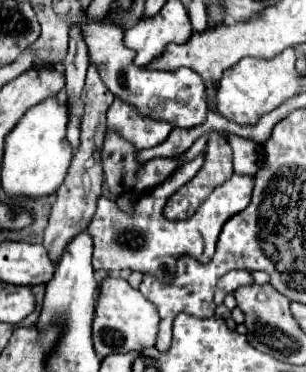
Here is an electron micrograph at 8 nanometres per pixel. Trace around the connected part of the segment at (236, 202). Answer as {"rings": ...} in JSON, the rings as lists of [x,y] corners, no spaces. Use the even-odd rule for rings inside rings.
{"rings":[[[206,149],[200,151],[200,155],[188,163],[184,163],[176,173],[172,173],[164,183],[142,195],[136,205],[134,205],[134,215],[126,215],[124,211],[118,209],[116,201],[100,197],[98,199],[98,209],[88,225],[88,233],[94,239],[94,259],[92,265],[96,271],[120,271],[124,267],[136,269],[142,273],[156,275],[158,279],[166,277],[166,267],[172,267],[174,261],[180,255],[192,255],[200,263],[210,263],[214,255],[214,247],[218,241],[218,235],[232,215],[238,215],[244,211],[250,203],[252,197],[252,187],[254,179],[250,175],[232,175],[228,181],[218,185],[206,201],[194,211],[194,215],[186,221],[168,221],[164,217],[164,205],[170,199],[178,187],[186,185],[200,169],[206,159]]]}

